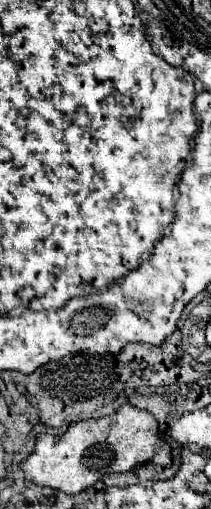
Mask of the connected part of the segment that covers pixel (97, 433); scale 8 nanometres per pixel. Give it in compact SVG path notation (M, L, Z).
M124 405L114 415L72 423L60 437L40 435L34 453L20 463L20 469L34 485L52 487L62 493L80 493L92 487L98 477L106 473L132 471L134 467L152 461L154 453L162 447L164 443L158 435L158 421L148 411Z

